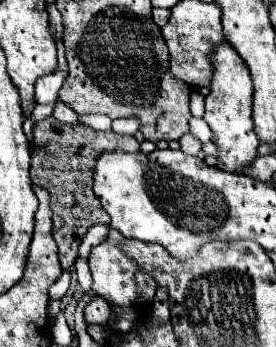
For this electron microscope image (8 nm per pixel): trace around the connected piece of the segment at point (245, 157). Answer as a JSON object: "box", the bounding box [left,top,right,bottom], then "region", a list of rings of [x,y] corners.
{"box":[203,43,259,173],"region":[[[229,43],[215,47],[215,53],[211,53],[211,65],[213,65],[213,79],[209,85],[211,91],[205,97],[203,119],[215,133],[213,141],[219,147],[217,167],[223,171],[231,171],[231,173],[243,173],[241,169],[257,157],[257,147],[259,147],[259,139],[255,135],[253,119],[251,119],[253,81],[251,81],[245,61],[239,57],[239,53]]]}

